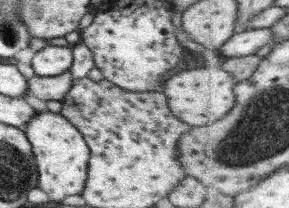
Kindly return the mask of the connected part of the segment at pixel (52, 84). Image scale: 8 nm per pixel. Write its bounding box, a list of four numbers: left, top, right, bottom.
[25,70,73,101]

